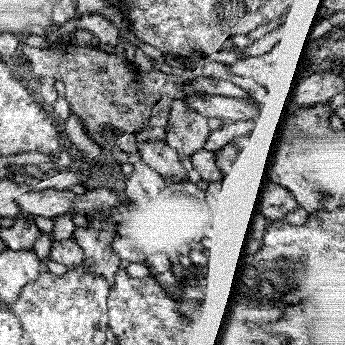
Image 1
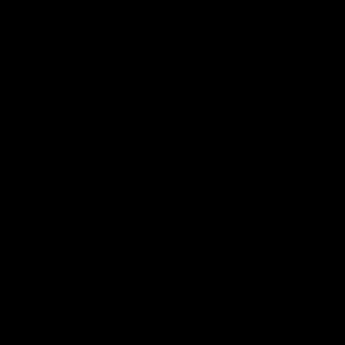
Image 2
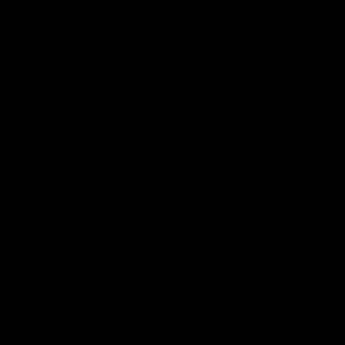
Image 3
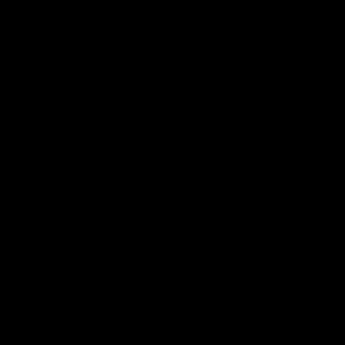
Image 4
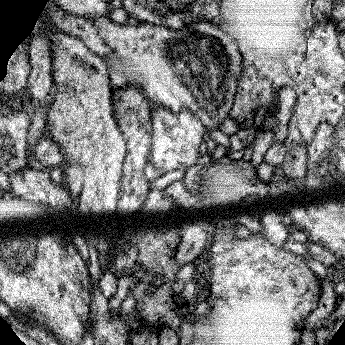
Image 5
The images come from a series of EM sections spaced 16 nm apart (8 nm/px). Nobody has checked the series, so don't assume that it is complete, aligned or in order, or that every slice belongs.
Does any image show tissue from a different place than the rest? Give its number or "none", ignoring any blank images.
none

